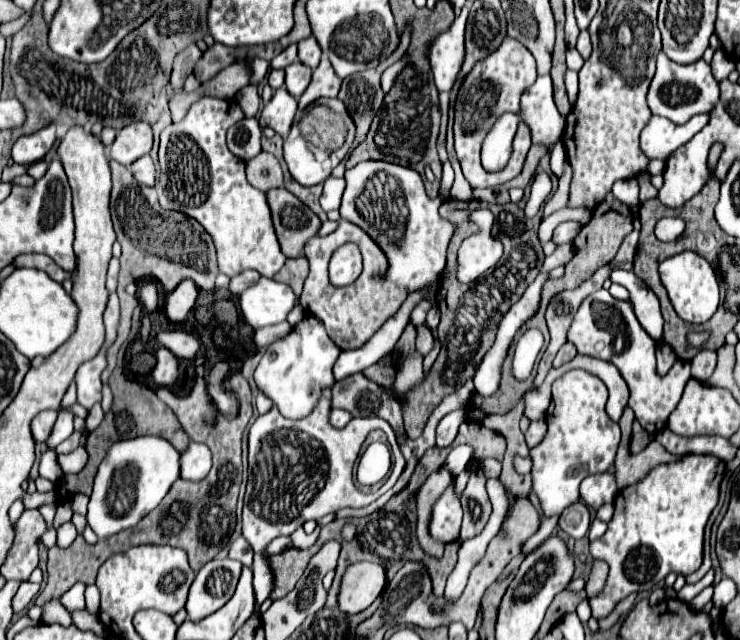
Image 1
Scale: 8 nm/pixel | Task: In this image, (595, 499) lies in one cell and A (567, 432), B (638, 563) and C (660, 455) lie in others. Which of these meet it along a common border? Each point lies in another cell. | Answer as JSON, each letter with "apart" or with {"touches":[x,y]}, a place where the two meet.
{"A":{"touches":[584,478]},"B":{"touches":[615,494]},"C":{"touches":[615,481]}}

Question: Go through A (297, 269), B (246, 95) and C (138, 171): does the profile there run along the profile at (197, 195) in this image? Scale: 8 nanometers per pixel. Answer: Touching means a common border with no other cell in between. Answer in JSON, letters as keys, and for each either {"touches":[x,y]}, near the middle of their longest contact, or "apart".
{"A":{"touches":[279,269]},"B":{"touches":[240,106]},"C":{"touches":[155,178]}}

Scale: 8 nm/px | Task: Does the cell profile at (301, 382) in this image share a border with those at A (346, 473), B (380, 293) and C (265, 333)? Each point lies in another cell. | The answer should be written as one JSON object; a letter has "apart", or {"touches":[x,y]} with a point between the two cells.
{"A":{"touches":[305,415]},"B":{"touches":[325,330]},"C":{"touches":[279,337]}}

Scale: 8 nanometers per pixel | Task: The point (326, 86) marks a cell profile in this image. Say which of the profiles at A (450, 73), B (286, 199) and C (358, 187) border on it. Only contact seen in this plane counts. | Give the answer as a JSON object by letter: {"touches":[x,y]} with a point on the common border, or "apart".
{"A":"apart","B":"apart","C":"apart"}

